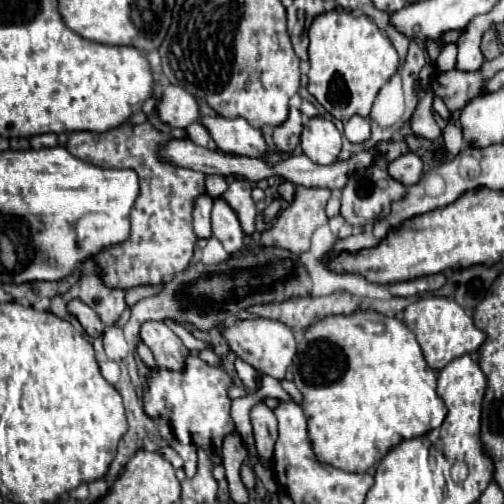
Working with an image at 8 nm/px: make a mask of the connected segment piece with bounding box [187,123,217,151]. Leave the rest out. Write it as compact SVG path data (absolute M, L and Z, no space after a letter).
M193 123L191 127L187 127L187 135L189 135L189 139L191 139L193 143L197 143L197 145L201 145L201 147L205 147L205 149L211 149L211 151L217 149L215 141L211 139L211 135L209 135L209 131L203 127L203 123Z

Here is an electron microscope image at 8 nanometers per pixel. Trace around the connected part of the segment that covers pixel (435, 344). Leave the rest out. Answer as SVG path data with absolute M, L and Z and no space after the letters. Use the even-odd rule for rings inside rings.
M422 296L415 303L405 307L403 321L417 335L417 341L423 349L429 367L437 371L443 369L451 359L477 351L485 341L485 333L473 325L473 319L467 317L463 307L457 305L453 299L445 299L445 297Z

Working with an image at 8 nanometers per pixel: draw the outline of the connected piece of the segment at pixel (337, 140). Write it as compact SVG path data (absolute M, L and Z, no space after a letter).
M313 117L303 127L301 133L303 153L319 165L329 165L337 161L341 151L341 133L333 125L333 121L323 117Z

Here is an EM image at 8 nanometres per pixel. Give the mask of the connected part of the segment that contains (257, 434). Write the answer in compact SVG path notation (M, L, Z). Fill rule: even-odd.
M257 403L251 409L251 425L253 425L257 457L259 457L261 465L267 467L271 463L273 445L277 441L277 419L275 419L275 413L269 407L265 407L263 403Z

